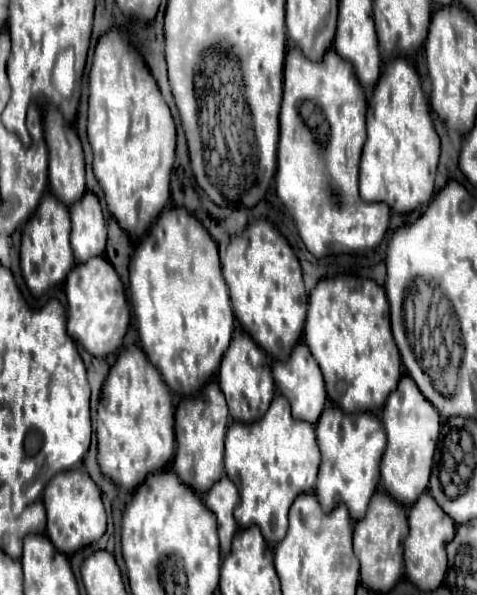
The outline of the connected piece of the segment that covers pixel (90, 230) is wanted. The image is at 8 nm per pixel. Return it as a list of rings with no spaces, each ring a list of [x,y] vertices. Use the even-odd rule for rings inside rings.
[[[86,192],[80,202],[70,206],[72,236],[70,244],[76,262],[86,262],[88,258],[102,256],[106,250],[106,220],[102,206],[92,192]]]

